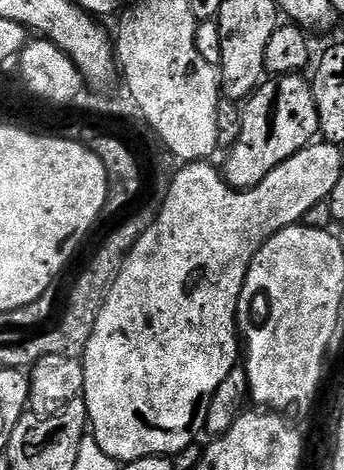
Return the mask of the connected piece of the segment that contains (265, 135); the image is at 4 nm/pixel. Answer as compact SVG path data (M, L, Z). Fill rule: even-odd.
M301 73L283 74L263 81L245 103L240 136L229 147L230 159L224 169L226 183L235 190L251 190L272 168L284 164L284 160L315 141L319 129L314 87L302 77Z

